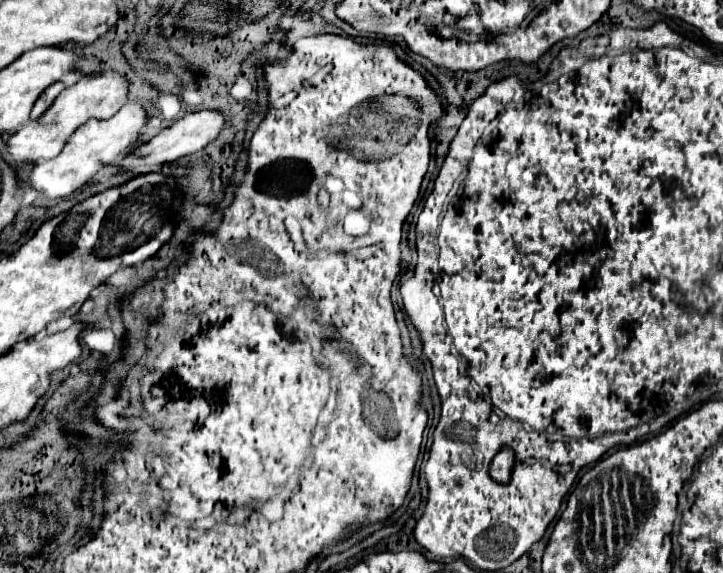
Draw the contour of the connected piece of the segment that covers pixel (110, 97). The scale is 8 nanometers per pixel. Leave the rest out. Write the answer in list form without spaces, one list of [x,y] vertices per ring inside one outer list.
[[[108,70],[88,74],[74,86],[62,90],[54,104],[50,106],[50,110],[42,114],[36,126],[24,126],[18,132],[14,132],[14,136],[8,140],[12,164],[20,168],[24,164],[40,164],[44,160],[58,156],[62,152],[62,146],[66,144],[66,138],[70,138],[70,134],[78,130],[78,126],[84,126],[92,118],[98,120],[110,118],[124,106],[124,102],[128,100],[128,86],[130,82],[126,76],[122,76],[118,70]]]

